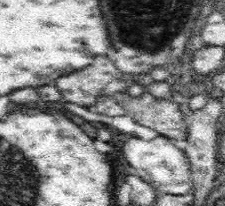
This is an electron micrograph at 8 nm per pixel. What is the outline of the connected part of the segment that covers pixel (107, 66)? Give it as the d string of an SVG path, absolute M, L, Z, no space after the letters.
M93 55L91 61L79 73L61 75L55 83L61 91L61 99L87 107L96 95L126 91L126 81L122 71L115 69L105 55Z

